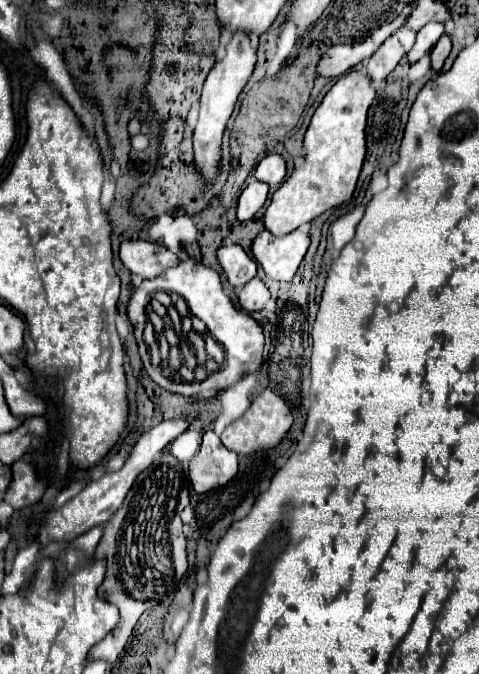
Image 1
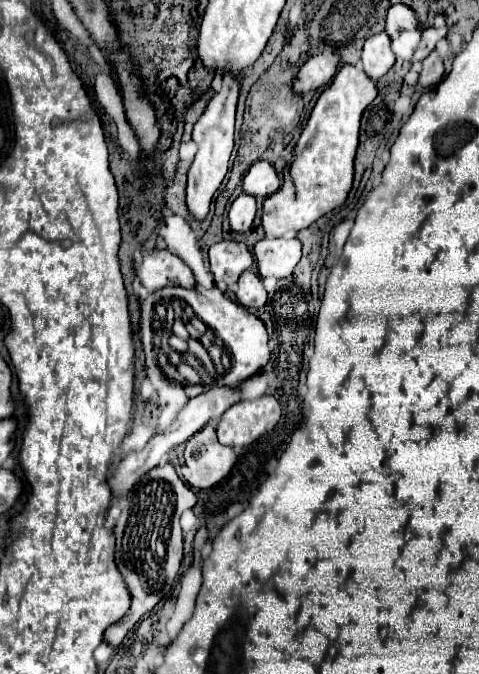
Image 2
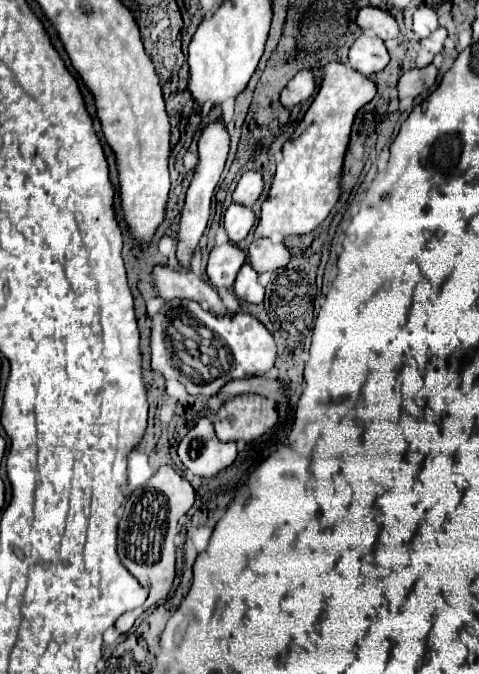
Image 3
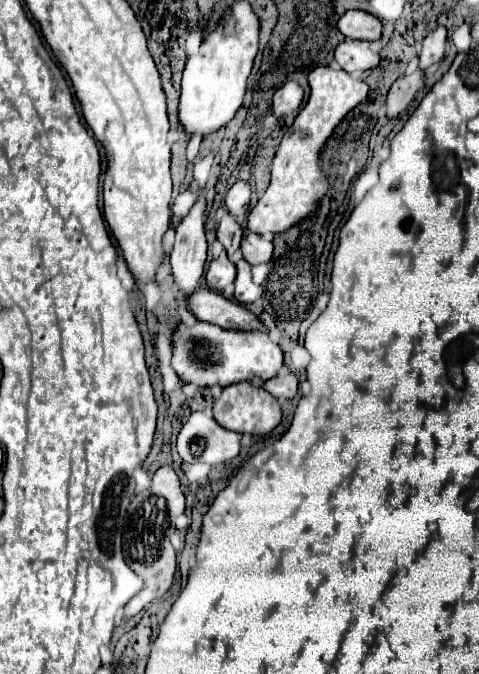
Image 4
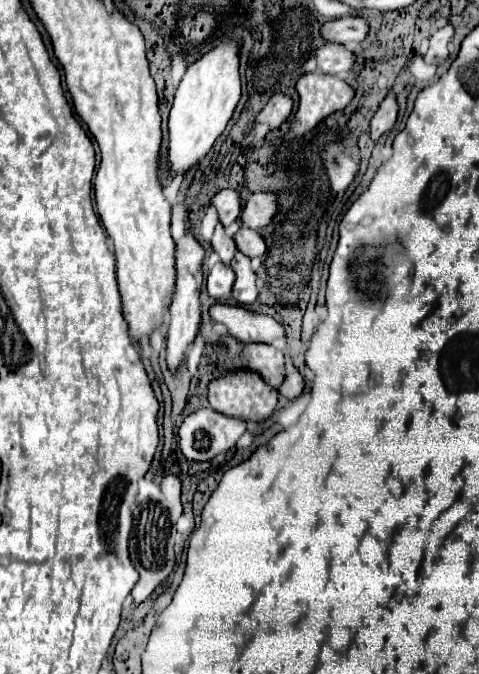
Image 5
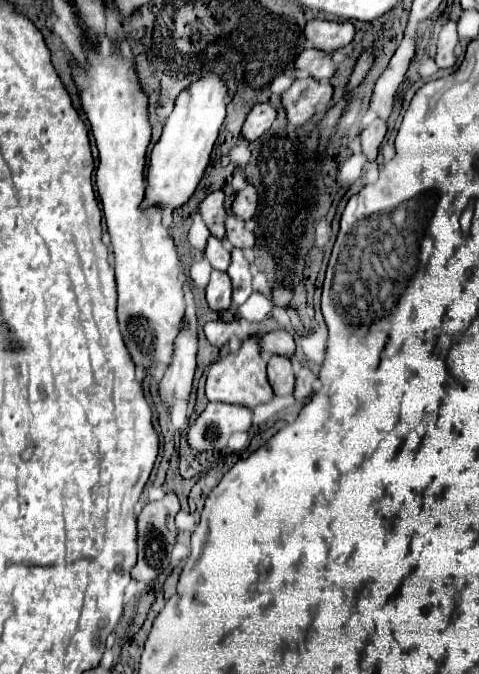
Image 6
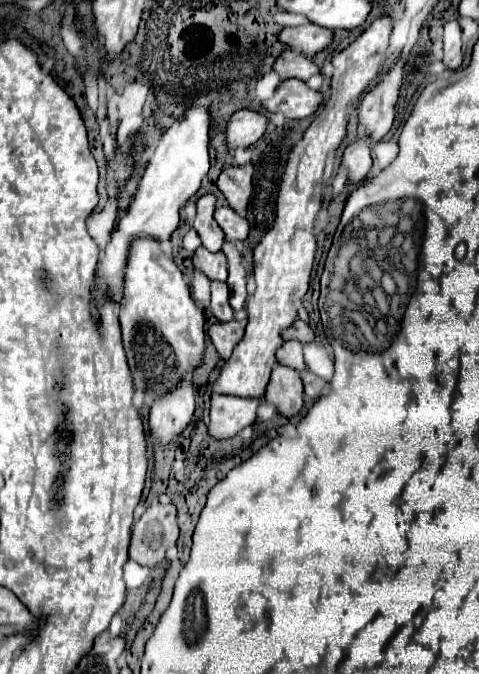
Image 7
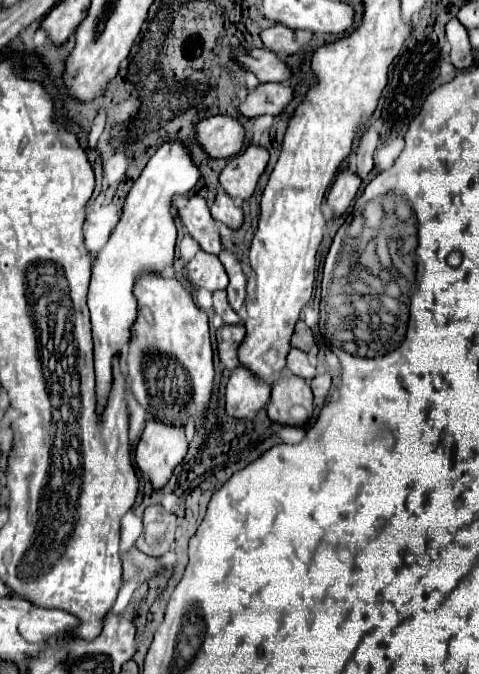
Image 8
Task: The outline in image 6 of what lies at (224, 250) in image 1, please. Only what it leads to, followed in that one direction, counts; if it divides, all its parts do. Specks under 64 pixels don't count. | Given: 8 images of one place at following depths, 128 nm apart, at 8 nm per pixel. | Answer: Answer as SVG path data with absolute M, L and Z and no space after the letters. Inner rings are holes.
M212 272L210 282L206 286L206 300L208 306L212 310L226 310L232 302L230 302L230 294L232 294L232 284L230 284L230 276L226 272Z

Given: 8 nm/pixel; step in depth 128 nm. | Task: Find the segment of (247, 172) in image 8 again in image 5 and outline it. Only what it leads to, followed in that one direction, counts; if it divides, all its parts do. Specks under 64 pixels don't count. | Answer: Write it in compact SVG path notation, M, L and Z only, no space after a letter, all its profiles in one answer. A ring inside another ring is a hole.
M276 192L268 194L250 194L244 212L242 212L242 224L252 230L264 230L274 216L280 212L280 204L276 200Z

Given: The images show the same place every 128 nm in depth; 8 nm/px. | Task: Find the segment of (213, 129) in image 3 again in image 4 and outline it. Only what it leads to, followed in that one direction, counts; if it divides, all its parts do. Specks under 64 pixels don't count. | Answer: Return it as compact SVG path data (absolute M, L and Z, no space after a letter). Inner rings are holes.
M198 196L188 216L176 226L176 242L170 254L170 264L176 280L178 296L188 296L198 288L198 280L206 264L206 236L204 236L206 198Z

